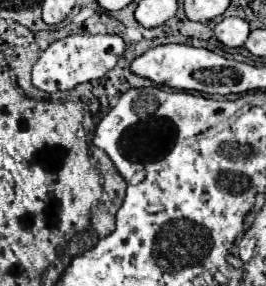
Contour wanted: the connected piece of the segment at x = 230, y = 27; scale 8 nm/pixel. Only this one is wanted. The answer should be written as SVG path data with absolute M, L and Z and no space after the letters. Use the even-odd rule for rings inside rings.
M223 18L221 22L215 24L213 32L221 44L229 48L237 48L243 46L249 36L249 22L243 18Z

